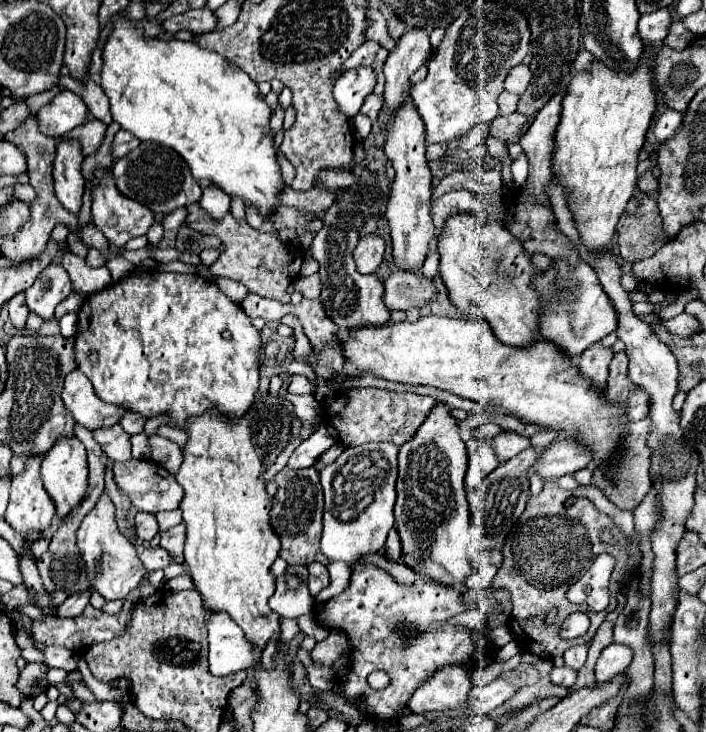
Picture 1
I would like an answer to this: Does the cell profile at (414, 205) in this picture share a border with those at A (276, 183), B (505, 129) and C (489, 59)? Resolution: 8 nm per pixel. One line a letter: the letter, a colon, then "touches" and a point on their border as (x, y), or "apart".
A: apart
B: apart
C: touches (424, 126)

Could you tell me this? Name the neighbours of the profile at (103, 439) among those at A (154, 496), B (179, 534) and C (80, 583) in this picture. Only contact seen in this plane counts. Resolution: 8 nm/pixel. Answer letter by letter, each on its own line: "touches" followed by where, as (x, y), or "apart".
A: touches (122, 460)
B: apart
C: touches (99, 445)

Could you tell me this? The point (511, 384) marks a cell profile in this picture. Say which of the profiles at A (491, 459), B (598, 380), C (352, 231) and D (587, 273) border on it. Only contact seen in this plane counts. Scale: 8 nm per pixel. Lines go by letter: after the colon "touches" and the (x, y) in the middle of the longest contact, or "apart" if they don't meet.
A: apart
B: touches (587, 379)
C: touches (365, 324)
D: touches (557, 348)

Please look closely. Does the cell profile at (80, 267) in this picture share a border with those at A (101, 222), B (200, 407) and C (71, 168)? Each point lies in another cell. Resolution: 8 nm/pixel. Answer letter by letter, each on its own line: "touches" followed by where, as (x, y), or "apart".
A: apart
B: touches (99, 290)
C: apart

